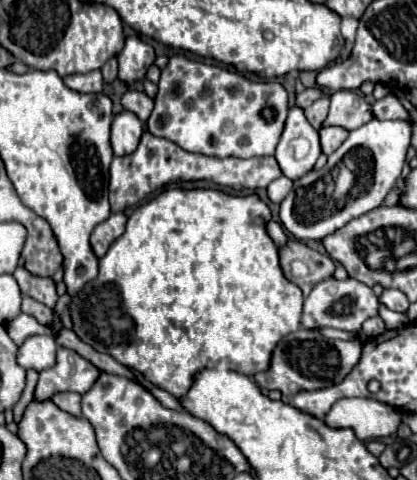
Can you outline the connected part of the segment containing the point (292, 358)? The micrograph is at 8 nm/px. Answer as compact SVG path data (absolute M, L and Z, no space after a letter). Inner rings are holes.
M299 329L285 335L271 353L269 369L255 373L253 381L265 389L277 389L283 395L295 395L299 391L323 389L329 385L339 383L351 367L361 357L361 341L341 341L341 339L327 339L317 331Z

